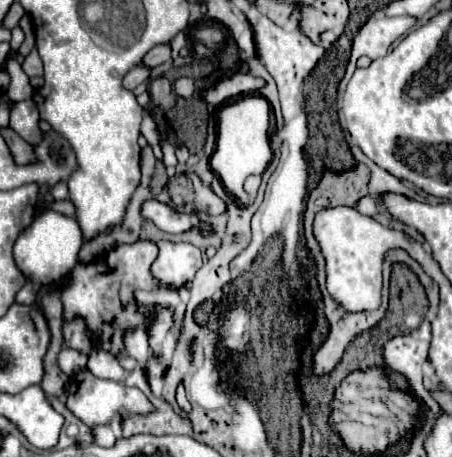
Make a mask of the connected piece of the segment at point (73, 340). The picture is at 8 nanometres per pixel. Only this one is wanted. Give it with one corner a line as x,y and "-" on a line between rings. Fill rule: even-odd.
75,316
73,320
67,320
63,324
63,336
65,336
65,346
75,348
79,352
89,354
91,352
91,342
89,342
89,330
83,318

